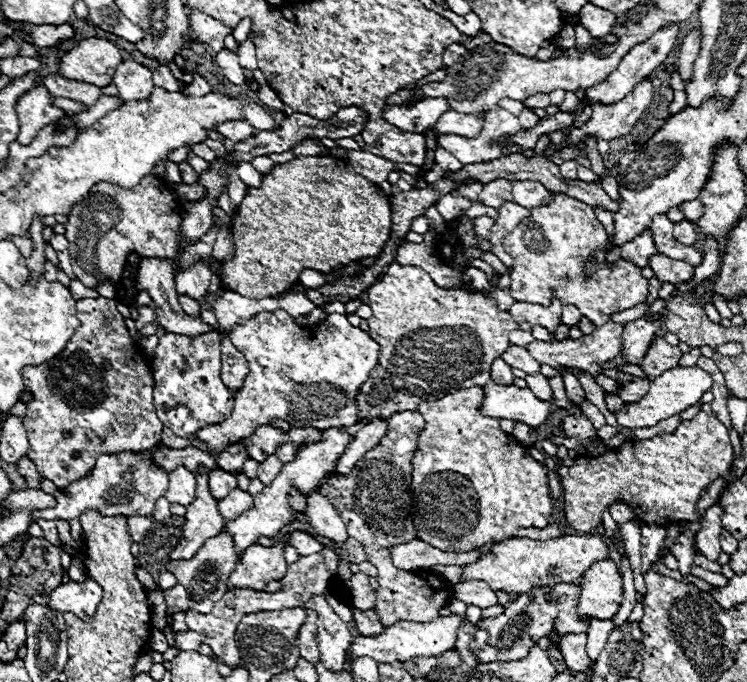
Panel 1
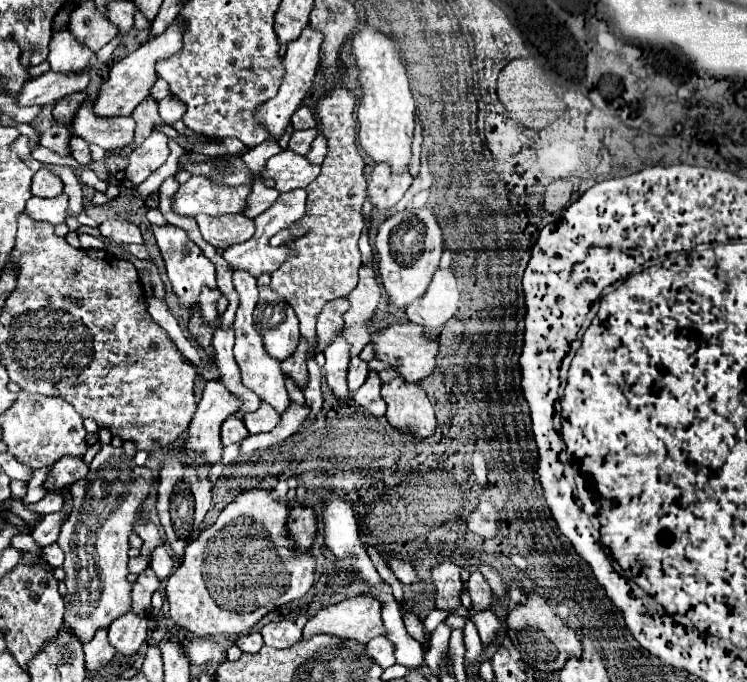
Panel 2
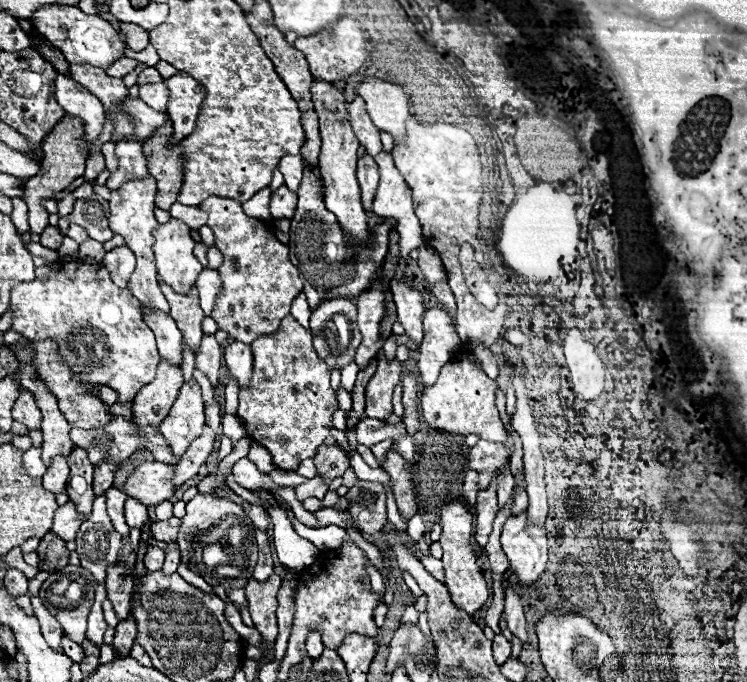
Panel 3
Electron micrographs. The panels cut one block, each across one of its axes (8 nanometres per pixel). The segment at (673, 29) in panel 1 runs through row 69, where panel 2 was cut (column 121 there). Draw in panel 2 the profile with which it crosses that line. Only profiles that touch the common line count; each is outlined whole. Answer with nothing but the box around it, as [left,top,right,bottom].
[108,612,148,656]

